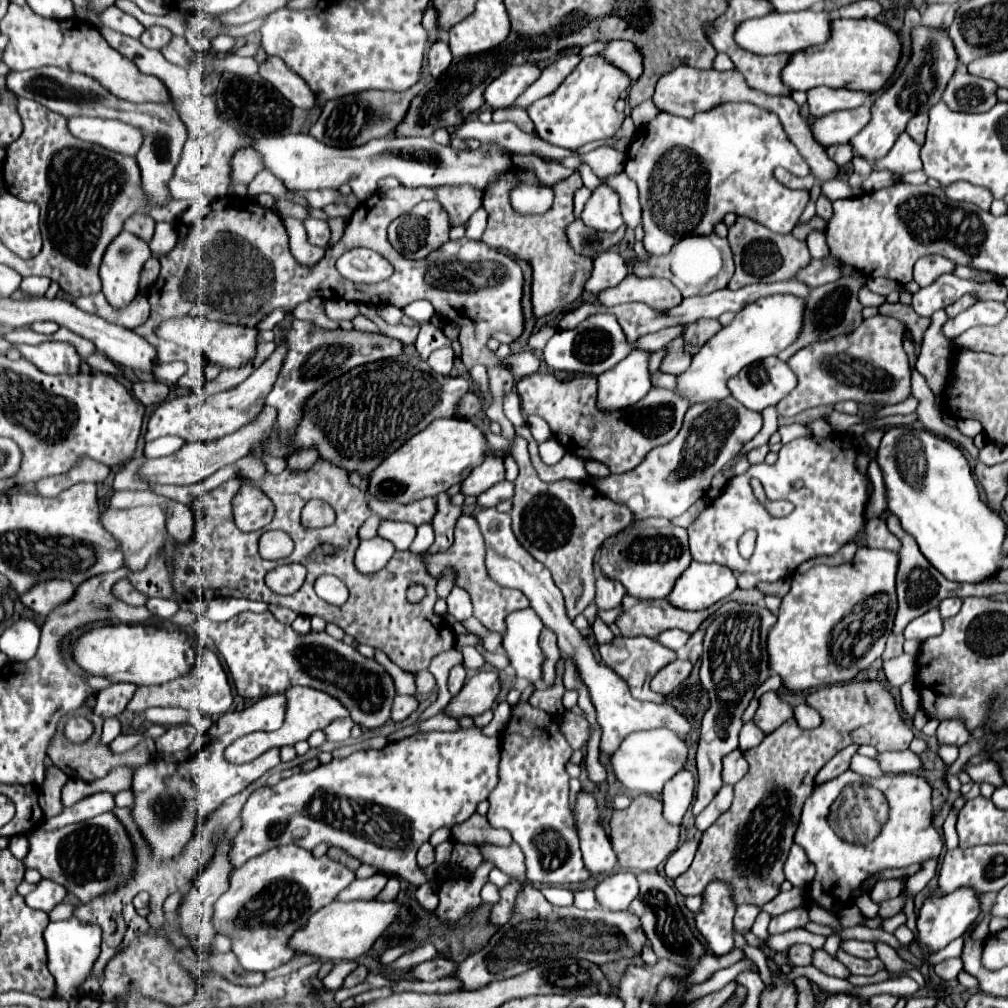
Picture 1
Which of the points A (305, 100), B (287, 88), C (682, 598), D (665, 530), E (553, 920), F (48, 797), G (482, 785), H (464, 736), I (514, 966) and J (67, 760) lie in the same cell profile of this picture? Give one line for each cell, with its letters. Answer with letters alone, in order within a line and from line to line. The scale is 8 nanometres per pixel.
A B
C
D
E I
F
G H
J

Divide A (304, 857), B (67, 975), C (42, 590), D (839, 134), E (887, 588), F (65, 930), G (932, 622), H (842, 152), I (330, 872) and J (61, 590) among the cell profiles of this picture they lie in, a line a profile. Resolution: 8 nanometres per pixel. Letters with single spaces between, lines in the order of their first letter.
A I
B F
C J
D
E
G
H

